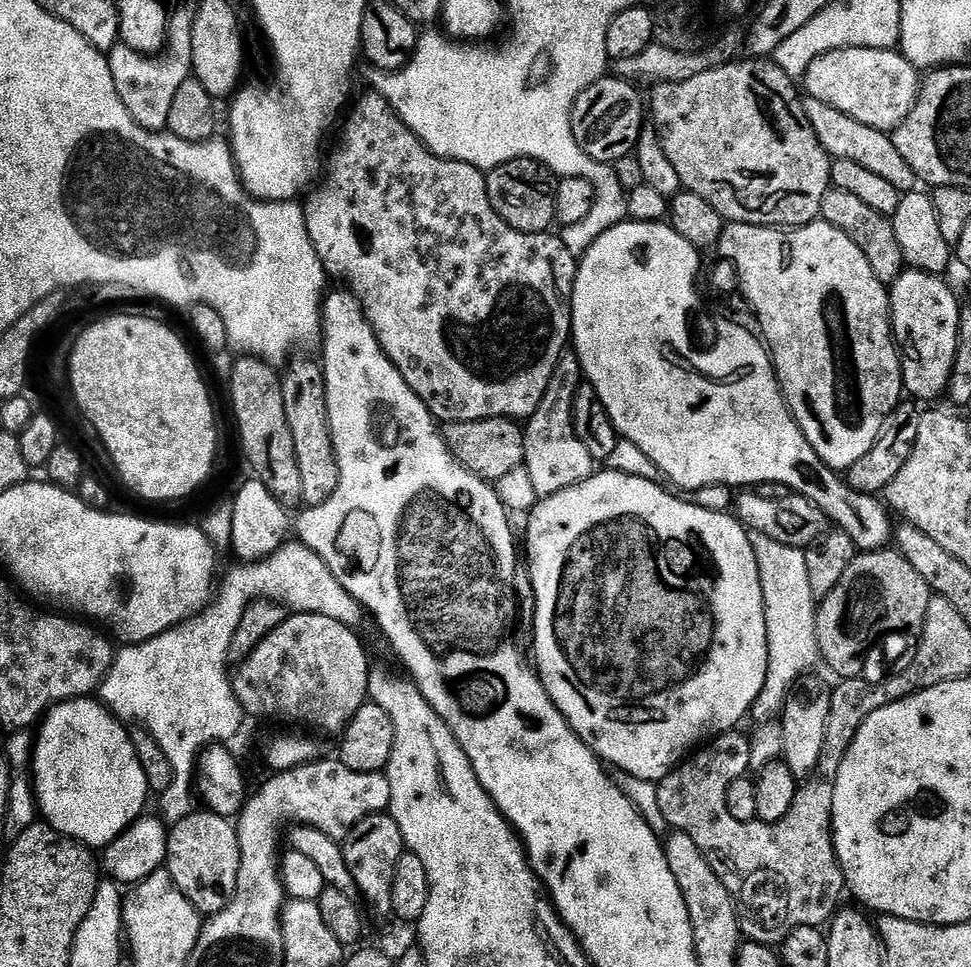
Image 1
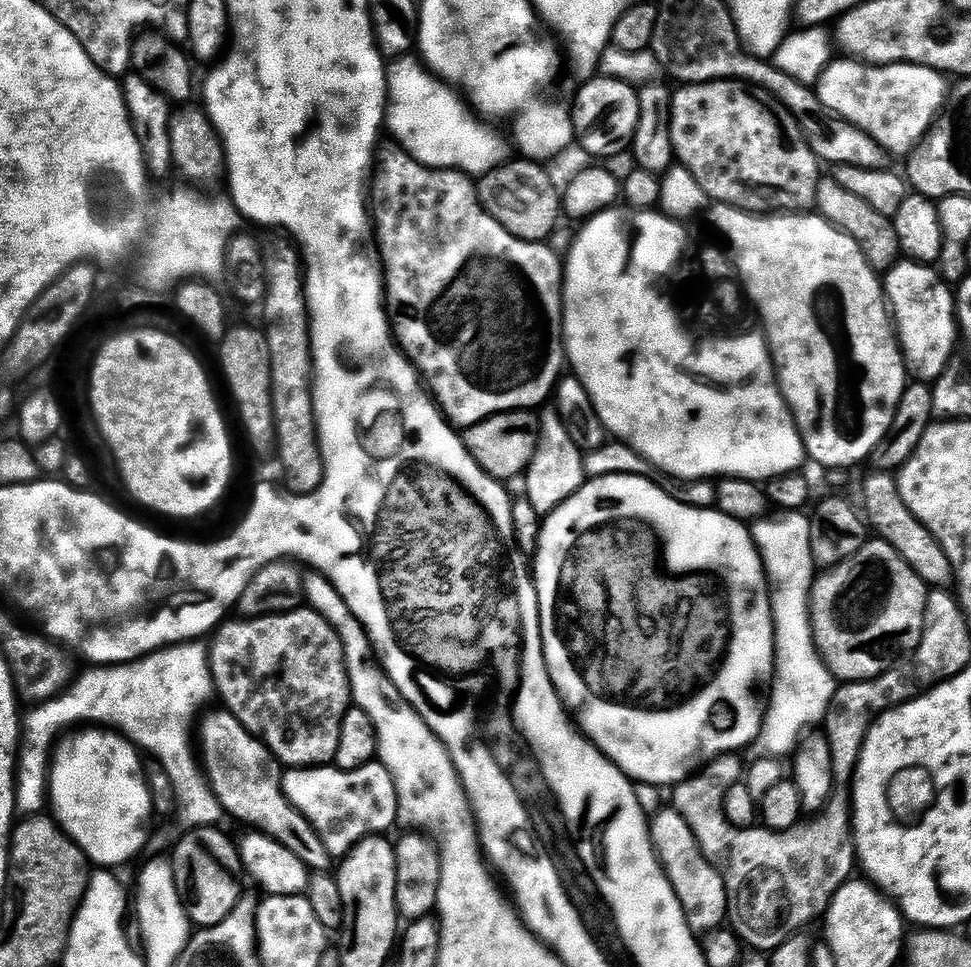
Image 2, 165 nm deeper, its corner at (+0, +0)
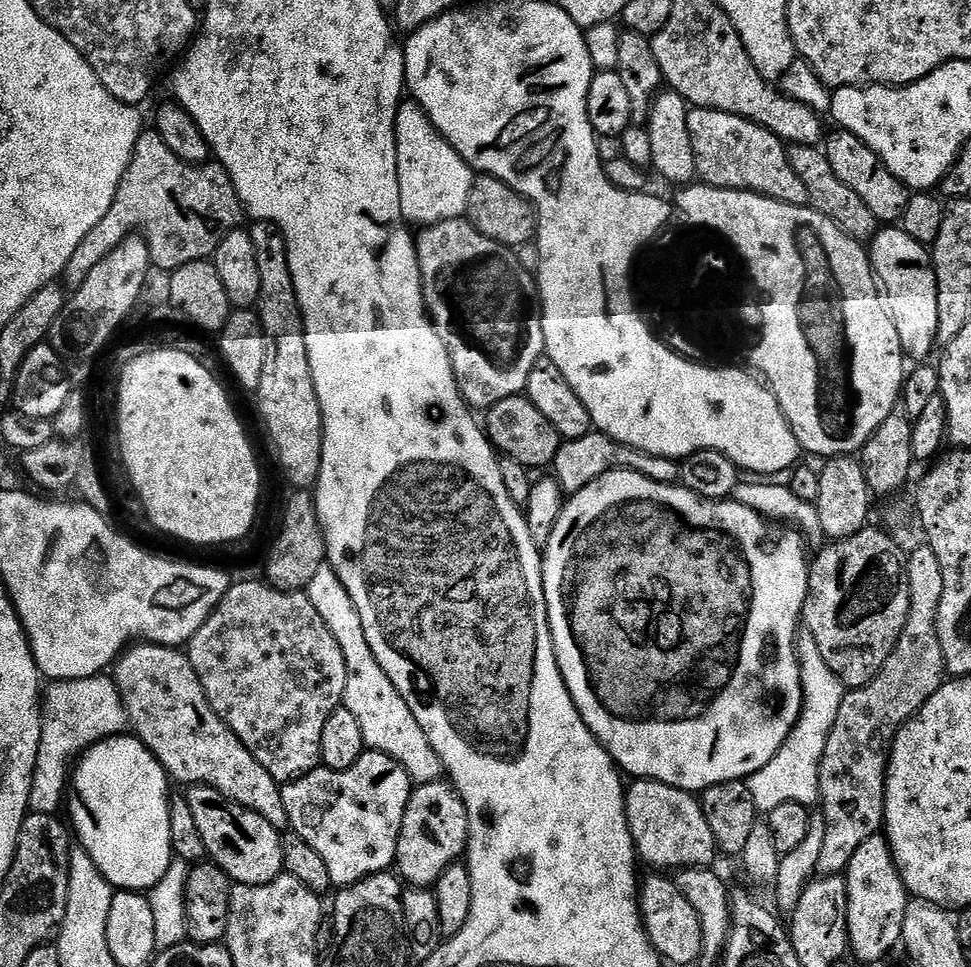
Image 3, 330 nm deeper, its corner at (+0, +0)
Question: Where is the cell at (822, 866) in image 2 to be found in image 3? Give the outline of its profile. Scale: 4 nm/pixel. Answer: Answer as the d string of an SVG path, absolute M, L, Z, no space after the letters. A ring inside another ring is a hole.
M924 542L921 543L921 548L914 549L910 554L907 553L906 571L908 574L908 585L910 586L910 614L906 618L906 626L902 630L902 634L898 638L898 642L894 646L890 658L886 658L886 662L878 675L876 675L865 688L853 688L845 691L842 706L838 706L838 718L834 718L834 730L830 734L830 738L826 742L826 750L822 754L822 762L820 763L821 781L840 781L837 782L836 788L825 787L822 792L822 811L826 818L826 843L822 845L822 858L818 858L818 872L820 876L839 876L847 873L850 858L854 858L854 854L858 854L858 846L862 846L862 842L866 842L866 838L877 835L877 833L883 829L884 791L886 790L886 782L888 781L888 758L892 754L892 741L895 740L897 734L900 733L900 727L902 727L903 724L907 724L913 716L917 715L921 706L923 706L924 703L946 683L946 669L944 667L944 659L942 658L942 642L938 642L938 630L936 629L938 606L942 602L942 590L944 589L944 583L942 582L942 562L938 562L938 554L934 554L932 547Z

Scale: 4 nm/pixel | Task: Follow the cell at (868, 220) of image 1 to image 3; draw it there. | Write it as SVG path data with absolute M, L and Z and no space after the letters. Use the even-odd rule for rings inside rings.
M793 144L787 149L787 155L794 174L798 174L802 186L806 186L808 204L826 218L830 218L830 222L834 222L834 226L838 226L838 230L842 230L842 234L846 234L851 240L871 241L878 231L876 216L871 212L870 206L866 206L866 202L862 202L862 198L858 198L858 194L850 190L850 186L838 182L823 151L811 144Z

